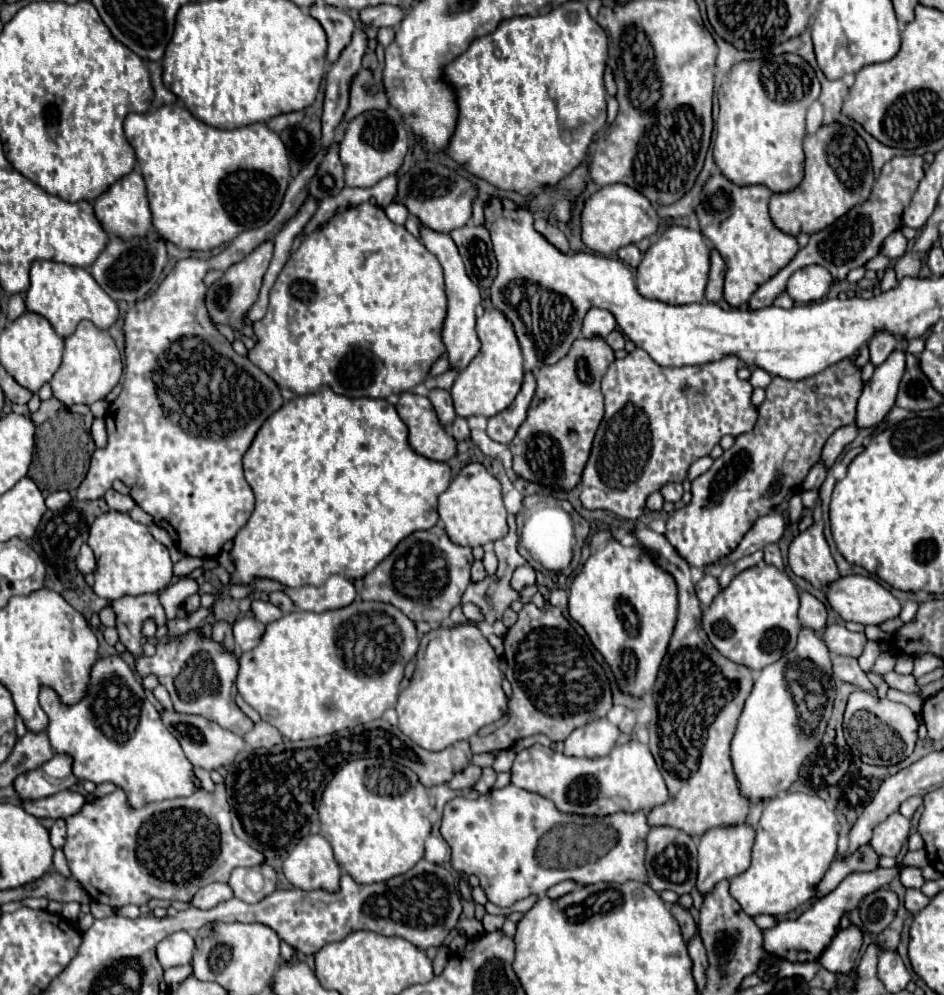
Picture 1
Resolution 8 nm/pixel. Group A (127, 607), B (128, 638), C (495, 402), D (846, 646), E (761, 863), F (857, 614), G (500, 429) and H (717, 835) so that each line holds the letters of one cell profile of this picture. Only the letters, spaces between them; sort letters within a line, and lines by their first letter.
A B
C
D
E
F
G
H

